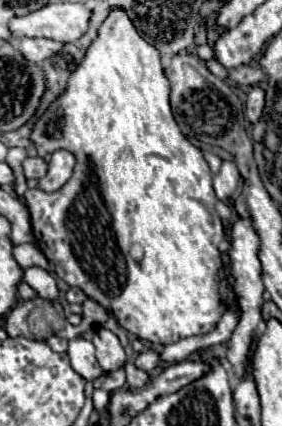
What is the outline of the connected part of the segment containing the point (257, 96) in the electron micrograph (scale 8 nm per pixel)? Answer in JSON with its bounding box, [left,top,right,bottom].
[246,86,264,124]

